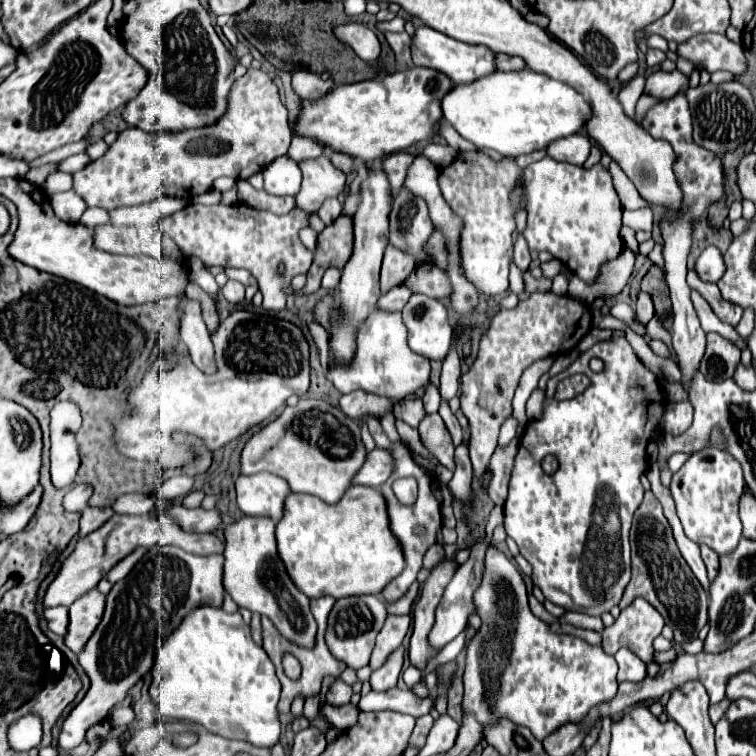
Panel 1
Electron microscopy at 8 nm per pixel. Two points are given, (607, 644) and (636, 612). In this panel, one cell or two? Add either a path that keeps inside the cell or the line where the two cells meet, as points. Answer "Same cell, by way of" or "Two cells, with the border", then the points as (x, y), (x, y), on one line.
Same cell, by way of (623, 617)

